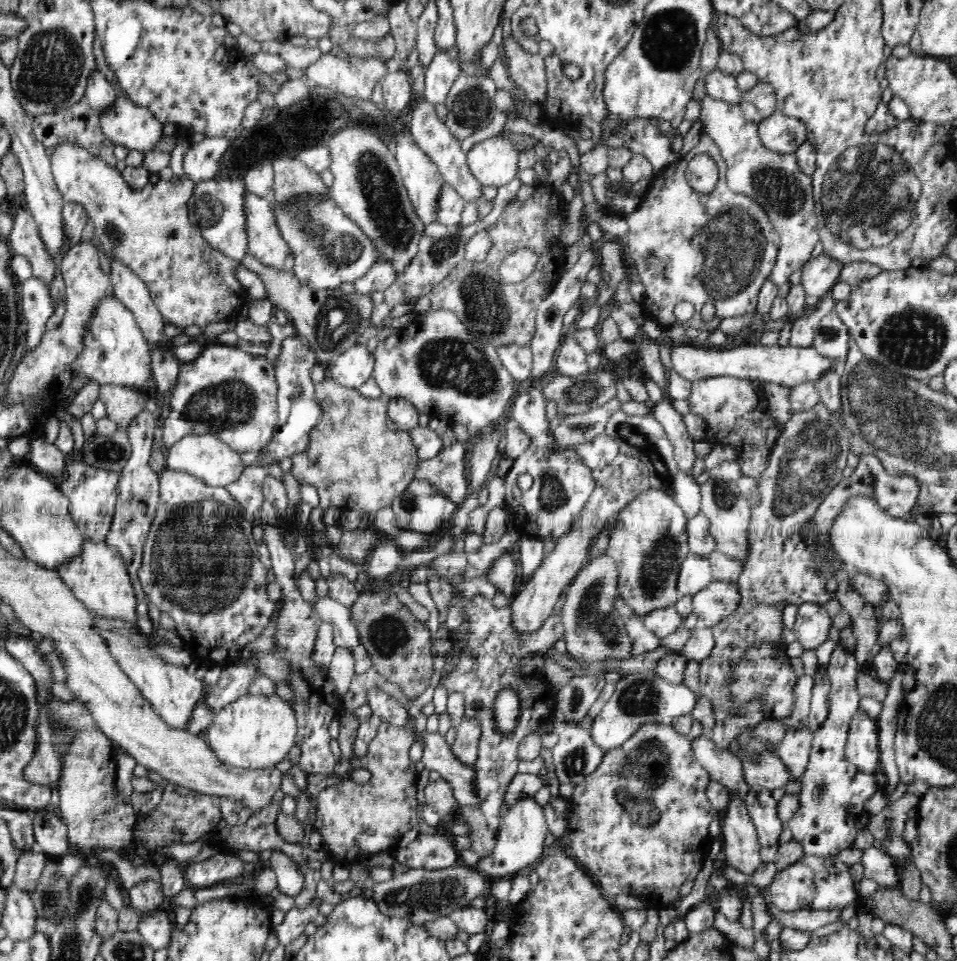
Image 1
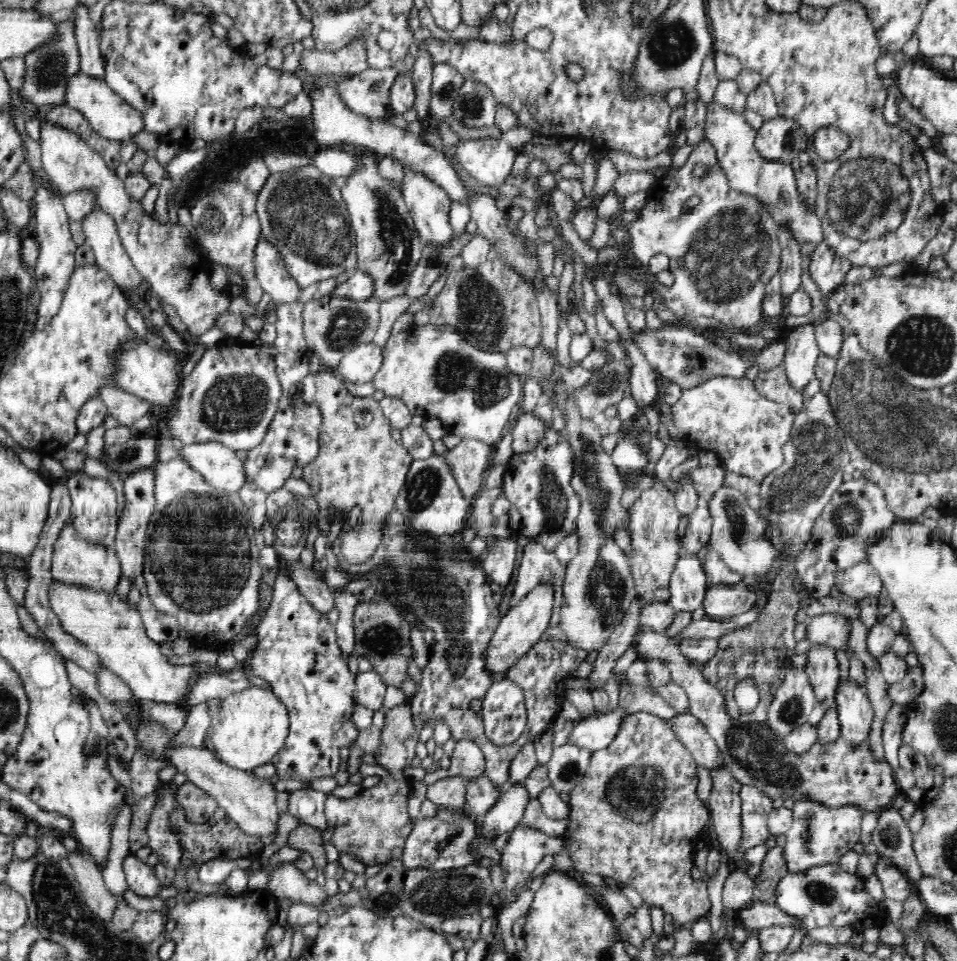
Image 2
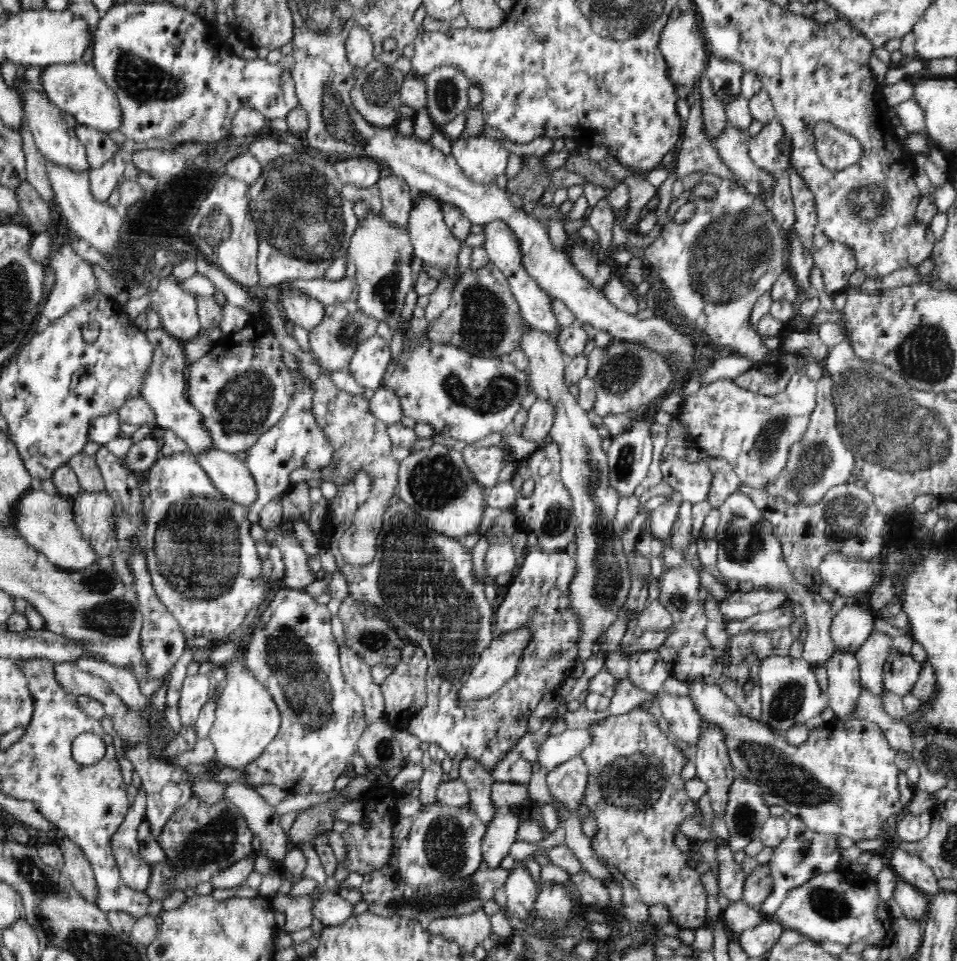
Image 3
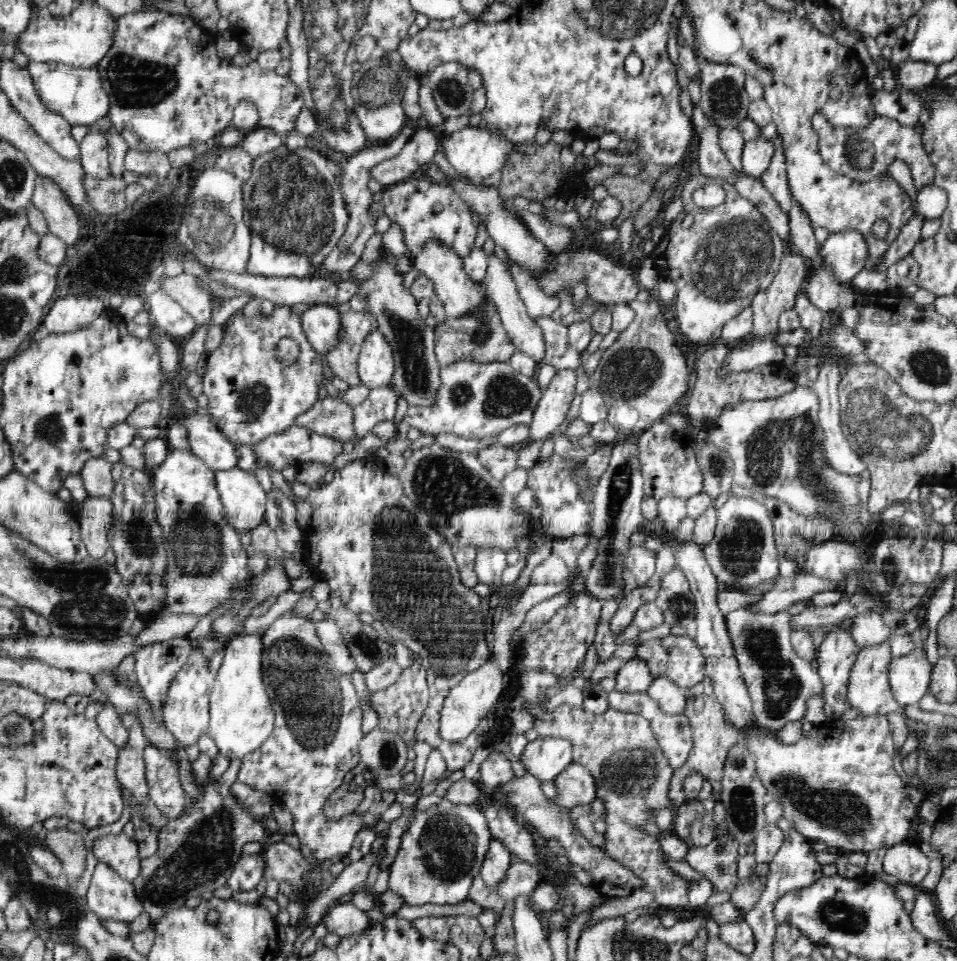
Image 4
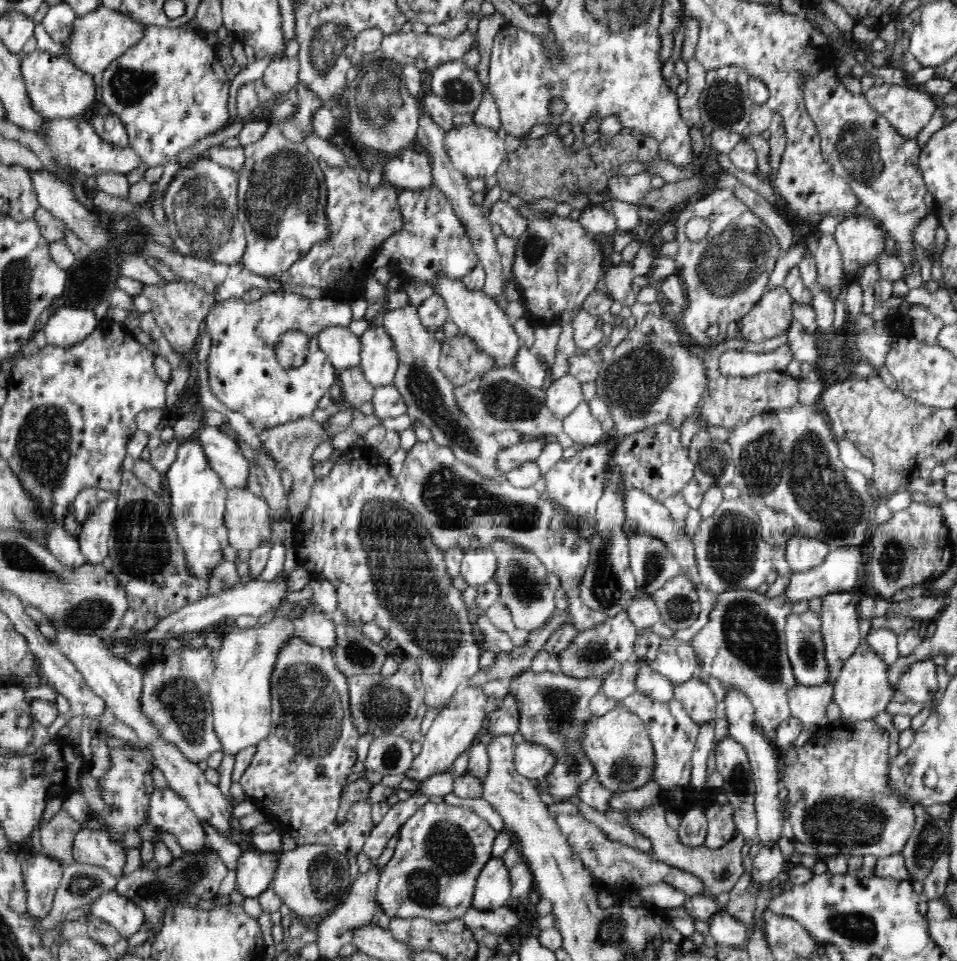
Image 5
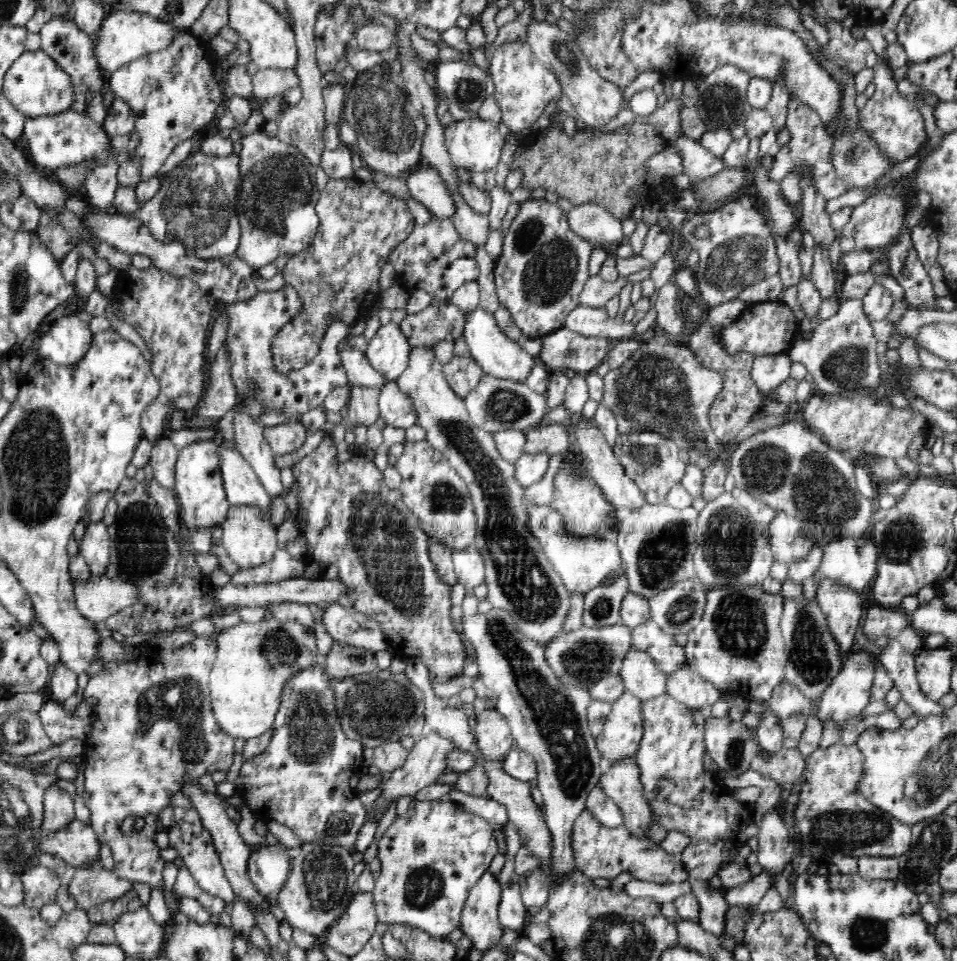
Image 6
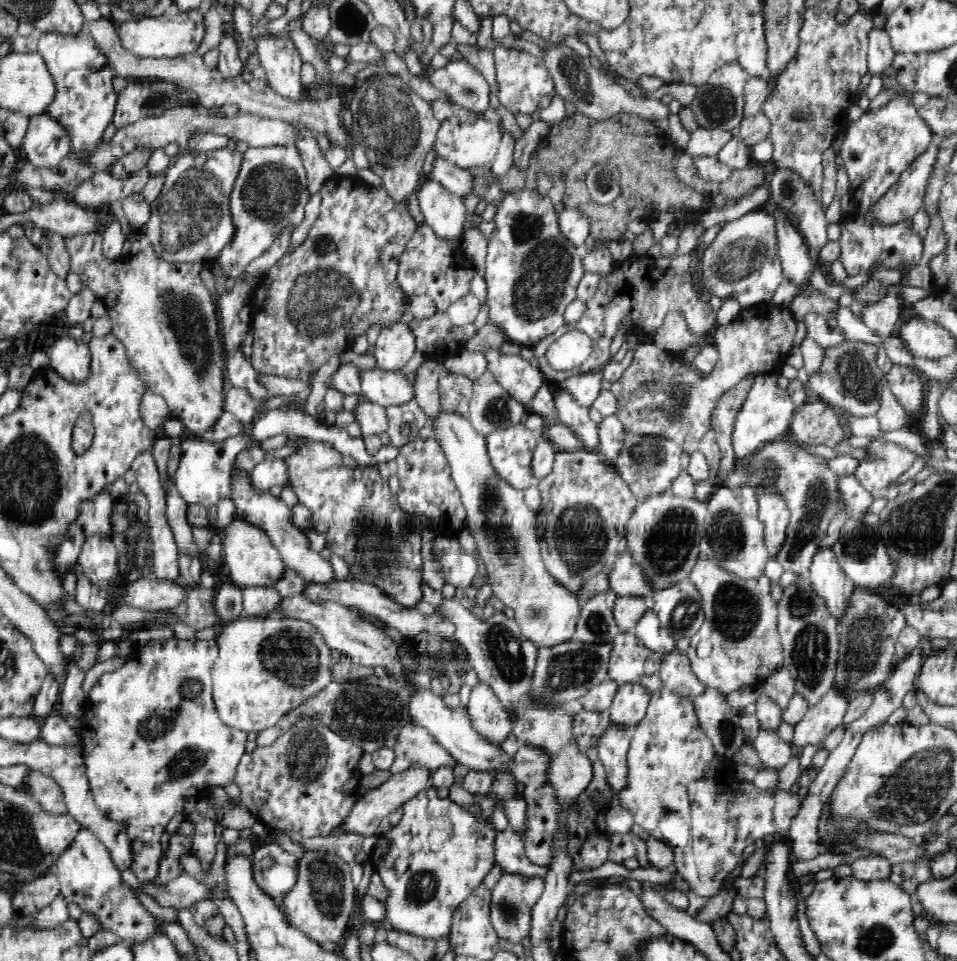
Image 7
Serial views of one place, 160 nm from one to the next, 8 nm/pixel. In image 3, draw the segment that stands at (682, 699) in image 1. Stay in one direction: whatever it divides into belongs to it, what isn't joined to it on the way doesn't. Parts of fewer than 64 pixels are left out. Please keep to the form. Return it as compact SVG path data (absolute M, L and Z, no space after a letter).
M564 730L562 734L549 736L538 750L540 766L550 773L568 760L581 755L586 747L593 744L591 730Z

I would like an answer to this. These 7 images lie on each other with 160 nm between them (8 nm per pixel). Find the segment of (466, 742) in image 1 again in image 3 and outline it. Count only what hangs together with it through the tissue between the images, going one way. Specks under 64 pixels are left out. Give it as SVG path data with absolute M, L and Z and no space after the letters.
M476 759L464 760L459 765L459 770L460 779L469 788L469 808L478 815L482 822L492 823L497 808L494 807L492 797L490 797L494 784L491 774L486 770L482 770L480 762Z

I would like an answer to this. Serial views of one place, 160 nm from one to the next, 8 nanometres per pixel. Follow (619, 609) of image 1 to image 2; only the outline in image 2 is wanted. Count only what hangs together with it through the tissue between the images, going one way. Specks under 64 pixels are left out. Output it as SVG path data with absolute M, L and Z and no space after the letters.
M639 623L637 633L634 639L637 641L635 646L637 650L637 658L659 658L668 663L670 669L671 680L674 681L686 692L688 701L690 701L690 713L698 718L706 728L708 735L716 741L716 745L720 748L722 755L721 762L724 767L738 780L738 783L750 785L759 788L769 799L776 798L792 798L796 800L804 800L809 798L816 802L821 802L830 808L840 808L846 804L855 804L861 808L861 811L880 812L885 810L892 804L892 800L901 793L898 784L895 781L895 772L892 766L888 764L885 758L879 760L874 752L870 749L869 740L865 742L865 746L860 751L851 751L847 747L847 742L844 742L842 736L829 746L825 742L814 742L814 746L806 751L806 754L799 756L793 754L783 744L782 738L778 737L767 724L762 723L742 723L734 720L728 715L728 710L725 704L724 696L704 678L701 667L696 666L689 658L686 658L675 639L668 638L664 632L654 632L647 627L647 631L639 632L642 624Z

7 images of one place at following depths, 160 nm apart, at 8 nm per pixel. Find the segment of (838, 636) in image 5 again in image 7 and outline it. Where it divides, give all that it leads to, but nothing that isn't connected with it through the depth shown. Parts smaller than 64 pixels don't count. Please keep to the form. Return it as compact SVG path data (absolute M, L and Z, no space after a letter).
M832 547L817 550L806 572L814 591L823 604L840 622L856 585L842 572L835 560Z

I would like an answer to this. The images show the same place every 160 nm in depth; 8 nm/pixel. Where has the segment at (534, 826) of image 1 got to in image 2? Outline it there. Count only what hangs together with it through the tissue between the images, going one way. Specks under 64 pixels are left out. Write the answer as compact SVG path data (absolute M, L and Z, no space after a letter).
M521 819L510 832L510 840L501 852L501 867L504 874L505 892L522 890L530 880L534 868L546 854L568 850L562 837L550 837L526 827Z

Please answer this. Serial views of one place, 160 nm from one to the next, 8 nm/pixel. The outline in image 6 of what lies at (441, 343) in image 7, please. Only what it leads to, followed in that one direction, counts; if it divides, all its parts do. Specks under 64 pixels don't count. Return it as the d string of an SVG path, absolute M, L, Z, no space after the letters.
M432 300L432 304L418 312L418 314L406 315L399 327L410 344L427 344L435 347L439 342L447 340L454 342L464 332L466 316L451 300L438 302Z

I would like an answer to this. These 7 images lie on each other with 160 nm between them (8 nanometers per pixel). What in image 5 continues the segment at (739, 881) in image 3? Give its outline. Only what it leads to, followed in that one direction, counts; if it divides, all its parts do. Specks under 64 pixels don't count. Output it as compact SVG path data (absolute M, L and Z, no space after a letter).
M662 804L651 805L649 808L642 808L639 813L625 814L618 812L616 817L621 820L622 824L627 824L634 833L650 840L655 857L670 866L691 872L703 882L707 895L713 897L722 893L728 893L738 878L744 874L742 867L742 854L740 850L745 845L744 838L735 832L733 838L718 849L708 847L690 847L682 844L678 837L678 832L668 825L665 819L665 808Z

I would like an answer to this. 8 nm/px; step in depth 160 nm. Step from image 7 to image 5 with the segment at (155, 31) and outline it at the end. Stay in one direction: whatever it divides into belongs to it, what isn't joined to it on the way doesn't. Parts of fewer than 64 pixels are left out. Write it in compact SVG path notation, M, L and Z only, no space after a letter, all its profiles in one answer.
M101 4L96 11L90 11L74 20L62 46L67 52L67 56L71 58L72 64L99 78L115 58L118 58L141 37L144 25L148 24L136 22L126 14Z

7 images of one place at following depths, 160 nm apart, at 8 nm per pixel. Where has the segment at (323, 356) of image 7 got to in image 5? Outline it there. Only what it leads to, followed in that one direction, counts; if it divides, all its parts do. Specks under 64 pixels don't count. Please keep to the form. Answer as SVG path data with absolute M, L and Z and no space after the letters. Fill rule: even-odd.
M330 166L325 170L325 183L328 190L327 214L331 222L331 236L328 241L314 245L304 258L301 258L290 270L279 278L283 283L301 287L320 288L327 299L350 302L353 298L363 296L364 282L369 278L371 261L390 236L403 229L403 217L398 205L398 189L386 183L364 185L358 179L358 173L352 166ZM288 331L276 340L275 354L284 369L299 369L305 365L309 354L309 338L306 333Z

